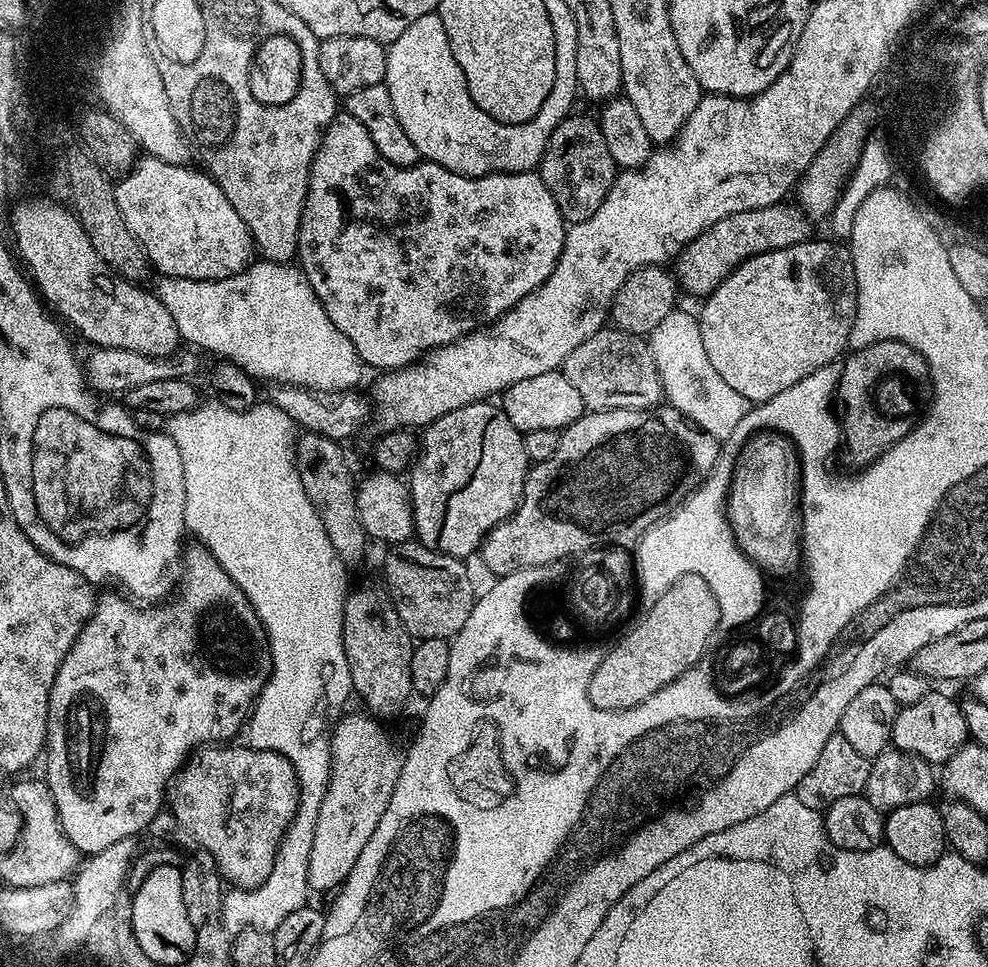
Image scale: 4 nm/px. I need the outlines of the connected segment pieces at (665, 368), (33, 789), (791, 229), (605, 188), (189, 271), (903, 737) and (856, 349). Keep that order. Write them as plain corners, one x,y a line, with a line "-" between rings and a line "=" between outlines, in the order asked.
673,310
670,314
666,314
666,318
662,318
662,322
658,322
658,326
650,333
650,347
660,375
663,399
676,411
682,413
685,420
695,424
718,442
727,441
729,436
736,435
738,422
742,422
742,418
746,418
750,401
742,394
738,394
738,390
728,386
718,374
718,370
714,370
714,366
710,366
710,358
706,358
706,346
702,346
699,319
693,313
691,316
688,312
680,311
=
47,779
18,781
12,788
10,800
19,803
27,836
25,836
24,849
17,858
17,865
11,872
8,884
13,888
22,888
69,879
77,871
82,860
82,853
70,842
70,838
66,838
62,830
=
788,202
762,206
758,210
742,210
738,214
730,214
726,218
714,222
714,226
710,226
702,234
698,234
696,240
691,240
680,249
674,260
674,265
676,264
674,279
683,291
685,288
692,296
707,298
742,262
746,262
763,252
769,252
775,248
794,246
802,243
803,240
809,239
813,232
808,224
811,224
809,217
805,216
799,207
793,206
791,208
=
569,114
556,127
538,165
542,182
546,182
546,190
550,190
562,218
569,225
586,222
586,218
602,206
618,175
614,158
610,158
610,150
606,150
606,138
602,138
599,123
595,119
587,120
576,115
=
145,155
115,185
114,203
121,211
126,226
145,248
157,273
187,280
225,280
246,271
248,265
253,263
252,231
246,226
246,222
242,222
242,218
238,218
238,210
230,206
230,198
222,194
211,175
197,168
162,162
156,156
=
928,691
926,698
914,702
914,706
900,708
894,718
892,744
899,751
909,752
933,766
943,766
969,740
968,723
959,703
955,699
952,701
944,692
=
891,337
870,346
859,346
853,340
839,360
830,362
836,368
836,384
832,384
830,400
840,413
837,417
841,444
836,447
833,456
833,471
844,478
854,478
863,472
864,464
869,464
878,457
888,455
903,440
923,435
928,427
927,419
931,412
936,412
936,372
927,361
928,356
916,344
902,342
899,337

